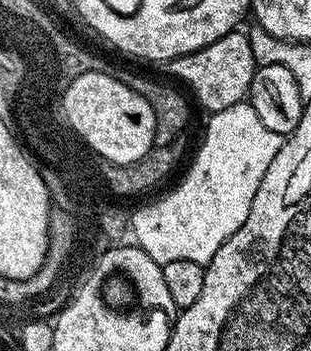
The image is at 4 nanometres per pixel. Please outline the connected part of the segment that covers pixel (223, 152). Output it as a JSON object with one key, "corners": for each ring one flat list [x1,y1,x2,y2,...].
{"corners":[[247,101,221,109,208,119,203,144,191,168,184,173,183,180,164,199,147,203,130,212,129,231,131,235,135,234,134,242,160,265,169,261,197,261,204,265,210,263,217,249,221,249,221,245,225,245,225,241,229,241,229,237,233,237,233,233,245,225,245,217,249,217,249,209,253,205,253,197,257,197,261,177,265,177,265,169,273,165,273,157,277,157,284,141,284,136,273,133,273,129,268,129,261,122,261,117,257,117]]}

